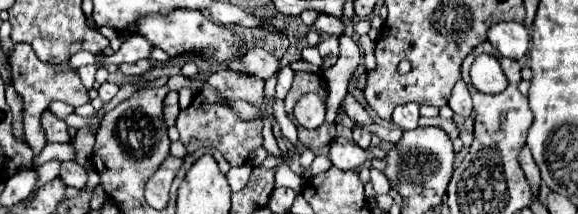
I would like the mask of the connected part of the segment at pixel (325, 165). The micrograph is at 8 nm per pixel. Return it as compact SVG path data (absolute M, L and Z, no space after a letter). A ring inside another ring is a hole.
M319 155L315 157L311 167L304 171L302 176L305 179L312 178L313 176L316 176L321 172L327 171L330 167L331 167L330 160L326 156Z

